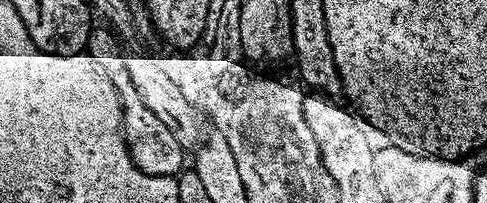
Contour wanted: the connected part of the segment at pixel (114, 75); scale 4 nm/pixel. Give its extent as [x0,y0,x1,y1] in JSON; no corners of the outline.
[89,39,185,176]

